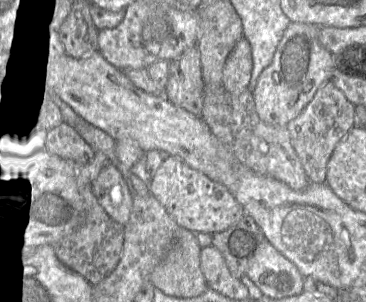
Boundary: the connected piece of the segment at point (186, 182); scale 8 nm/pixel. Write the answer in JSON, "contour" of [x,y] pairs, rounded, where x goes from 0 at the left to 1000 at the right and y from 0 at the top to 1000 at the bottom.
{"contour":[[[473,513],[443,533],[410,596],[407,632],[492,752],[530,772],[607,768],[667,712],[664,685],[612,613],[577,596]]]}

